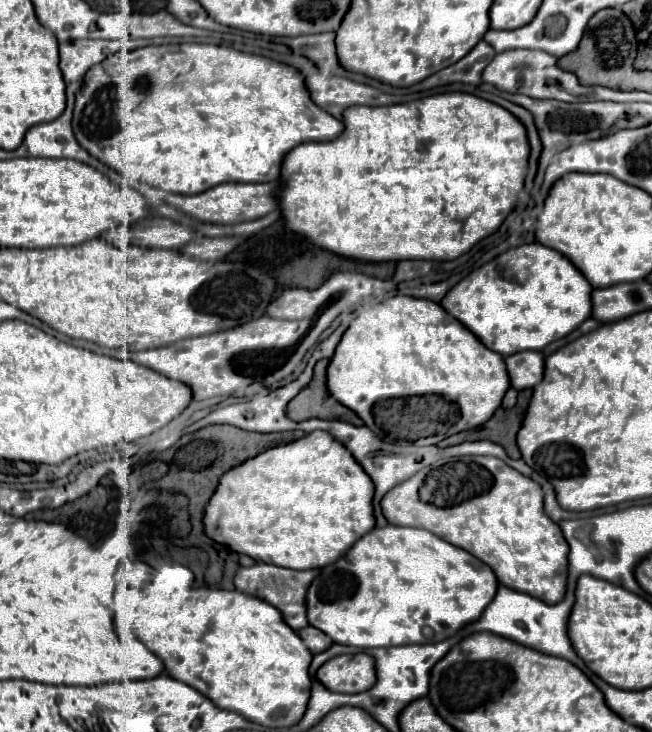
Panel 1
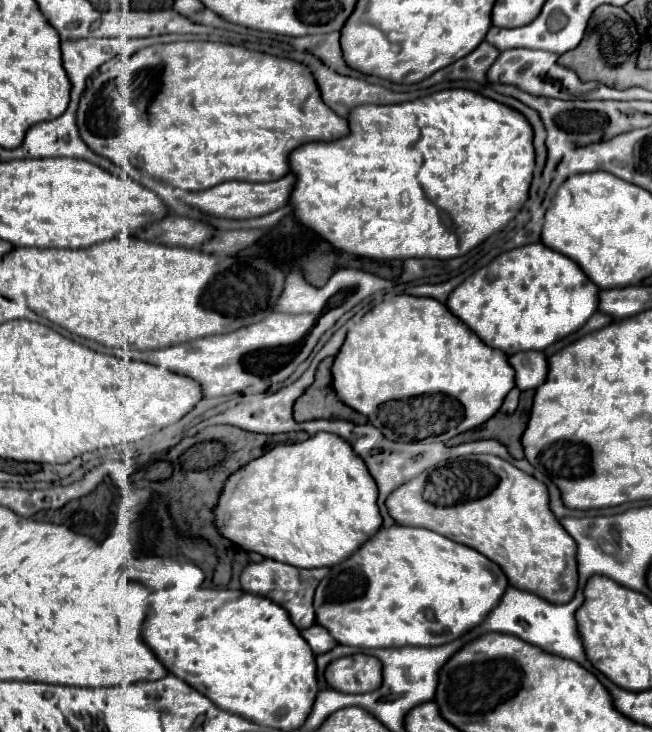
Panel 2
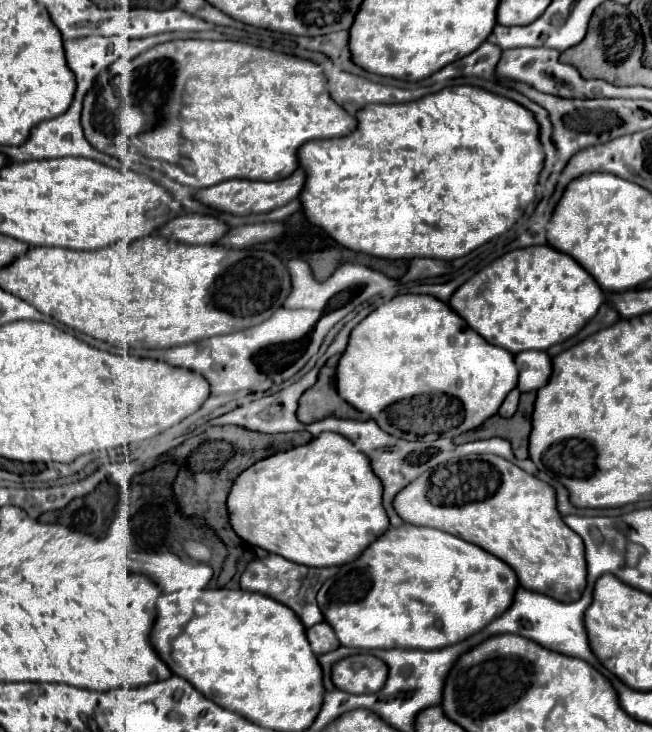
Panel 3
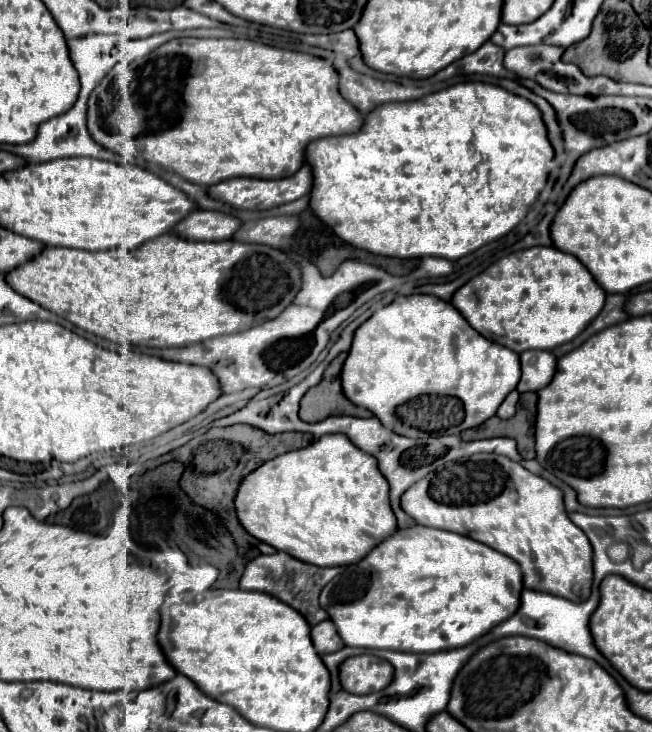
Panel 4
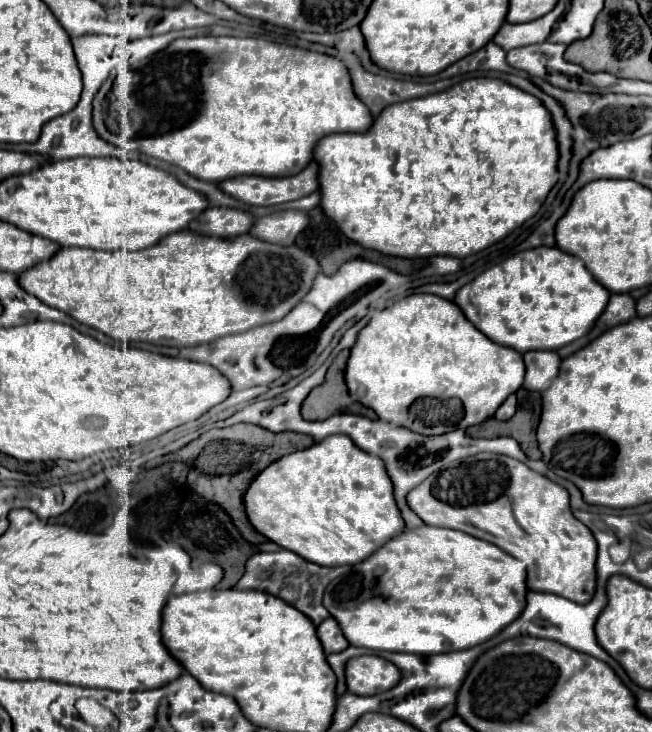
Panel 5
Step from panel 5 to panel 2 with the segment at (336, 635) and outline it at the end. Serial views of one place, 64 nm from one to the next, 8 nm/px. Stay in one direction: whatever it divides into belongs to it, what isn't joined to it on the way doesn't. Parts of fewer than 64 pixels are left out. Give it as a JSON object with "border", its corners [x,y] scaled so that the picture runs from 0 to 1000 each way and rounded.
{"border":[[[488,852],[463,861],[460,866],[463,866],[466,874],[475,880],[479,891],[482,891],[485,896],[488,896],[488,893],[497,893],[497,891],[503,891],[503,888],[509,888],[509,885],[515,883],[515,877],[512,877],[512,872],[506,869],[506,863],[500,863],[500,858],[491,858]]]}

